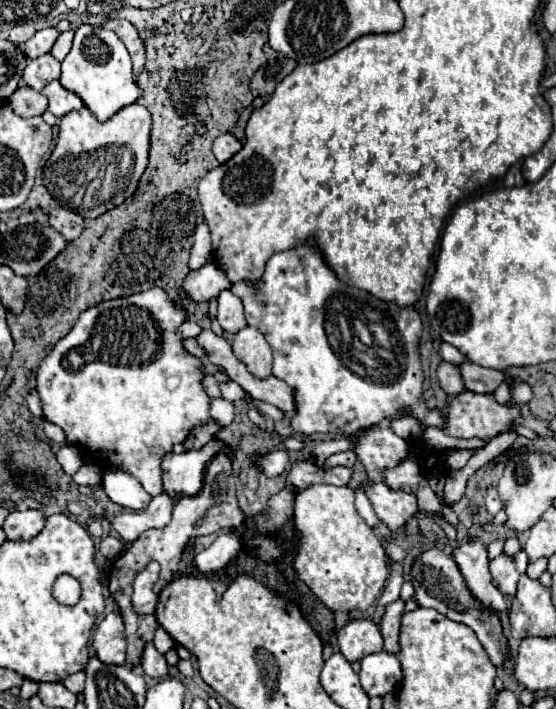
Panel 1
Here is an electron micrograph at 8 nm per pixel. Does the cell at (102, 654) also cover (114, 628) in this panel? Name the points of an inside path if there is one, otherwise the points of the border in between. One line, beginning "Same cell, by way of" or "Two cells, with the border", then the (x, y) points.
Same cell, by way of (102, 640)

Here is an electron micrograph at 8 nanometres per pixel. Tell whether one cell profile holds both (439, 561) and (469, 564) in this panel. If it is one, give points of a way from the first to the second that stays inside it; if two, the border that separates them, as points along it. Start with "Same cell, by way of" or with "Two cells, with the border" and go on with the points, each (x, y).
Two cells, with the border (452, 556), (454, 561), (456, 561), (456, 565), (460, 568), (472, 595), (499, 614)

